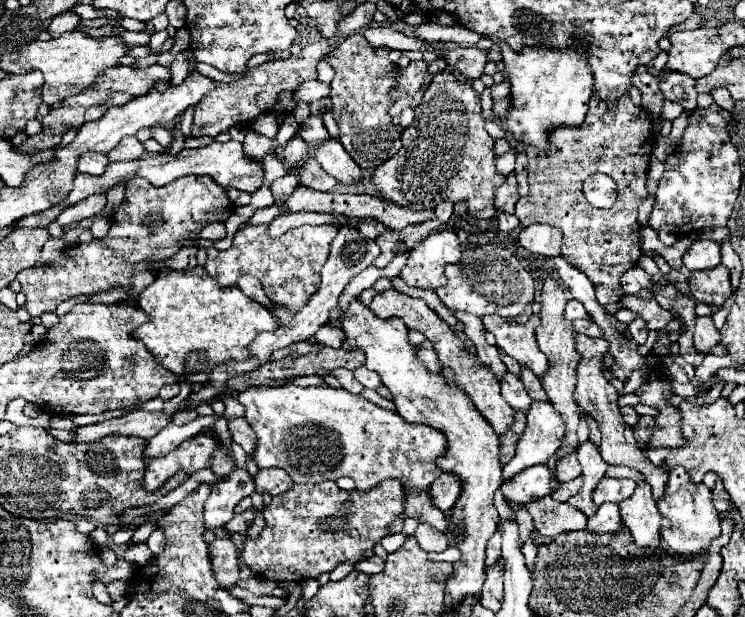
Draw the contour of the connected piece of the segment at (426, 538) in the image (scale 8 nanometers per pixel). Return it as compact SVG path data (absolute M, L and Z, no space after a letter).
M424 523L418 525L414 537L416 537L418 545L424 547L426 551L440 551L442 549L442 539L440 539L440 535L436 531L432 531L430 525L424 525Z

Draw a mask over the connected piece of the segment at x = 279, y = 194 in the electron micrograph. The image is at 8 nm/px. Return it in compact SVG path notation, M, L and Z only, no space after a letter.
M288 173L288 175L280 177L280 179L276 179L276 181L270 185L270 189L272 189L272 193L274 193L276 199L284 199L286 195L290 195L290 193L294 191L296 185L298 185L298 177L292 175L292 173Z

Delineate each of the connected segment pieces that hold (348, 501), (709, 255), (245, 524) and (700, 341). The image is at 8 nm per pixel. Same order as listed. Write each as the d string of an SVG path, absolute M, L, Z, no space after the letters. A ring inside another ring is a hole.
M384 481L366 493L342 491L342 501L340 489L334 483L322 483L318 489L316 485L296 483L290 491L272 497L272 503L262 509L266 519L264 531L256 541L246 541L242 559L258 577L302 583L332 571L342 561L372 557L374 545L392 533L390 525L402 513L404 489L400 487L400 481ZM332 489L336 491L336 501L332 501Z
M694 241L690 249L682 257L684 265L690 271L704 271L704 269L714 269L720 265L720 243L716 241Z
M252 507L252 509L248 509L248 511L242 511L240 515L234 515L234 519L226 523L226 529L232 531L232 533L234 533L234 531L238 531L238 533L246 533L246 529L252 525L256 513L258 513L258 509Z
M696 317L696 329L694 329L694 347L700 355L710 353L716 345L720 345L722 335L714 327L712 317Z

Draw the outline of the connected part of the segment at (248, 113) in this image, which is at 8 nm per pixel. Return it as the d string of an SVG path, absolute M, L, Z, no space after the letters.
M320 41L308 45L302 49L300 57L288 57L288 59L276 59L266 61L254 69L250 69L242 79L232 83L220 83L212 93L208 93L200 105L196 105L194 111L194 123L192 123L192 137L204 137L212 135L216 137L222 131L228 131L234 125L250 125L250 121L268 111L274 103L280 91L296 91L300 83L308 79L316 79L316 65L320 59L326 57L328 51L320 45Z

